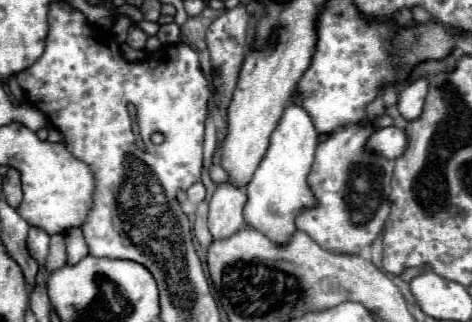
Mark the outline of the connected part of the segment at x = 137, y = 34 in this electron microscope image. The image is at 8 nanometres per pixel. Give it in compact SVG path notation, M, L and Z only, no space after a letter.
M132 25L132 29L130 29L130 33L128 33L128 45L130 47L134 47L134 49L144 49L146 47L146 39L148 39L148 35L140 29L140 27L136 27L136 25Z

